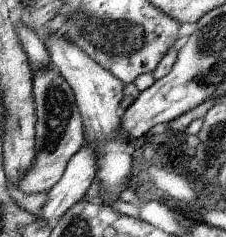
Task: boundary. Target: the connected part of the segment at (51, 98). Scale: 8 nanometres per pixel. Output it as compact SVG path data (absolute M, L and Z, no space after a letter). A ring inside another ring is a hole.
M53 64L34 71L32 94L37 116L35 128L37 156L31 170L19 180L17 188L27 194L37 194L37 192L45 194L57 185L69 160L82 148L81 144L85 140L84 128L74 93L67 85L67 80L59 74L59 70Z

